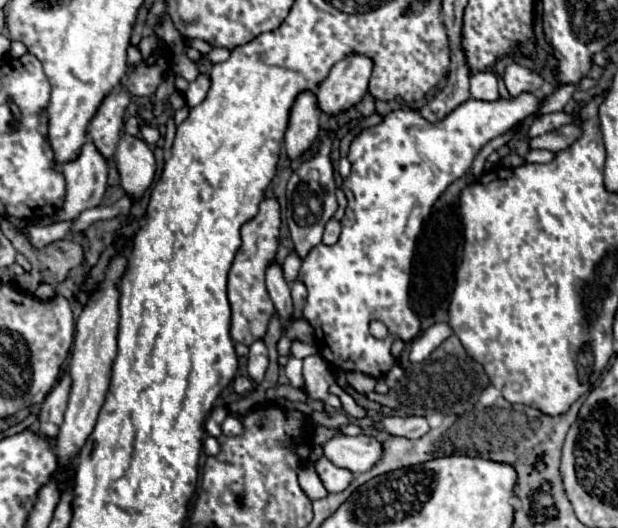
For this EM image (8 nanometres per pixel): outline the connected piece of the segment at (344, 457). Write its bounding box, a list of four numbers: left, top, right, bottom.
[323,436,383,472]

